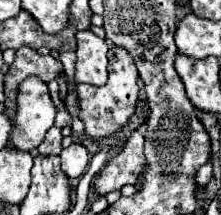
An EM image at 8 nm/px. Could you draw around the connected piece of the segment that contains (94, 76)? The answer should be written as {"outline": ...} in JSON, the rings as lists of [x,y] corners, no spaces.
{"outline":[[[91,30],[77,32],[77,84],[103,86],[107,82],[107,44]]]}

